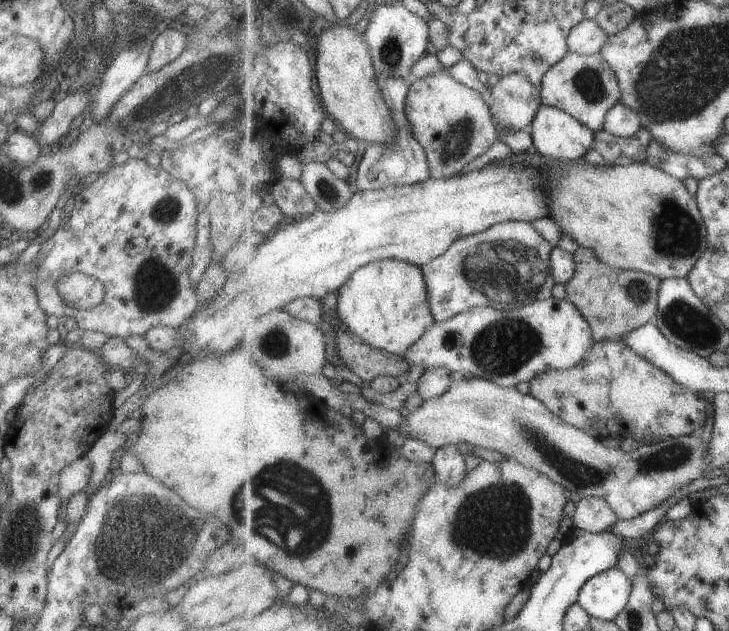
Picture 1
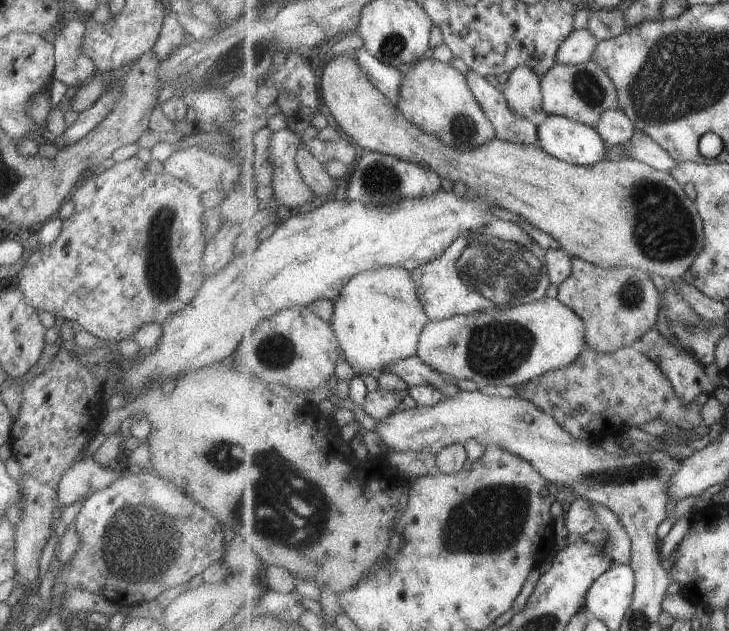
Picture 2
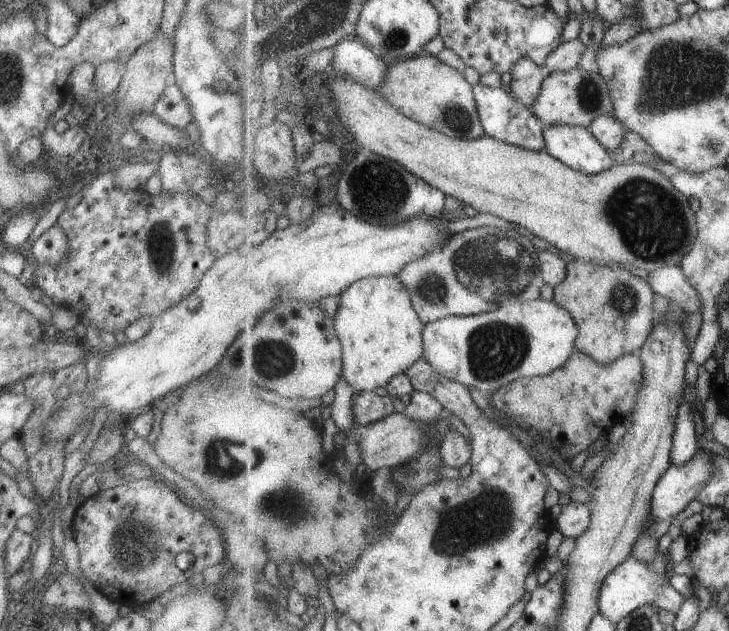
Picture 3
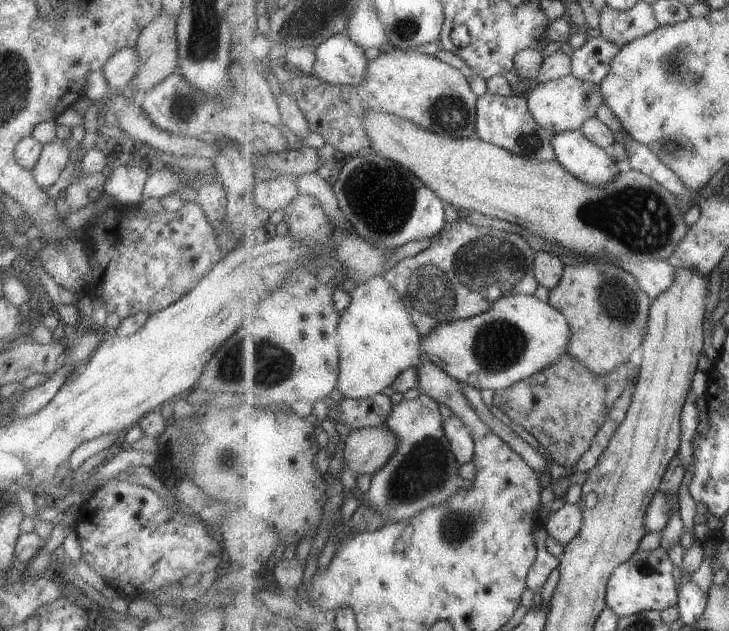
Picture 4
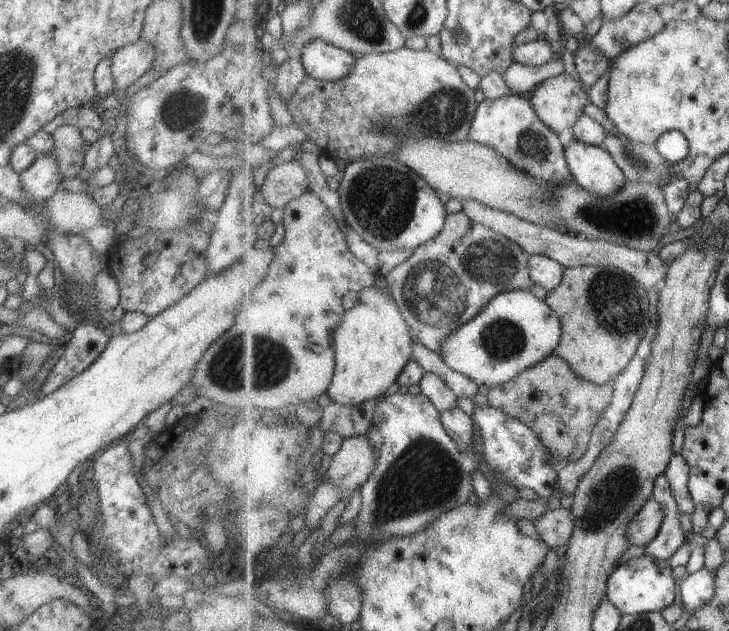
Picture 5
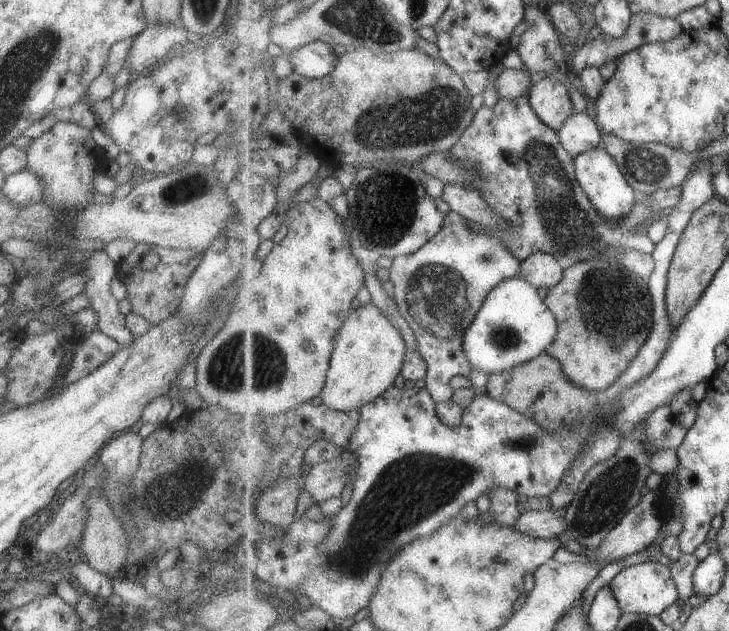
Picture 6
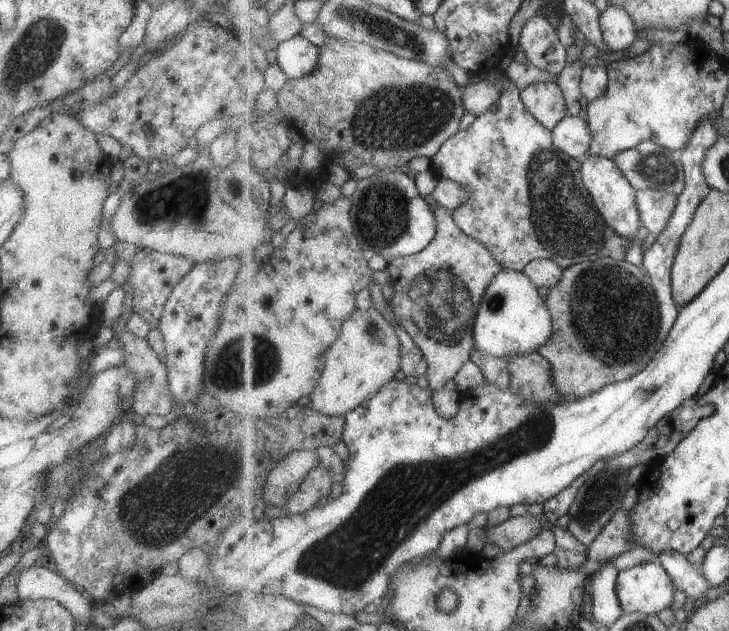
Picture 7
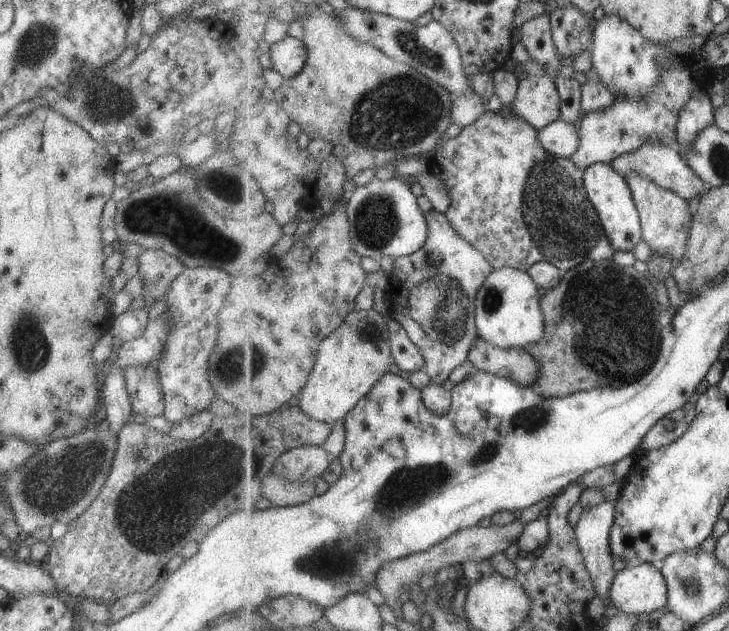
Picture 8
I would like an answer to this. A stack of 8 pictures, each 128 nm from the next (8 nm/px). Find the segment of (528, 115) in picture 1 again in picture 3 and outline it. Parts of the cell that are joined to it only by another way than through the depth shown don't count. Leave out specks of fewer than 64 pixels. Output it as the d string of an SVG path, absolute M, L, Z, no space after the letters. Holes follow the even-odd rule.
M523 56L515 64L512 70L513 81L510 89L512 95L526 104L527 108L533 108L535 100L541 94L544 80L550 75L550 70L545 66L539 66L528 56Z

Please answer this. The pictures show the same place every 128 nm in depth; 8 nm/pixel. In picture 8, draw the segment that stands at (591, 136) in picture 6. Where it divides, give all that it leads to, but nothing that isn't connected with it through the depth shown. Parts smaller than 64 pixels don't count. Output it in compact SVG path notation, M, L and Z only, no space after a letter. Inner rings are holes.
M559 118L543 130L539 130L539 142L553 156L571 158L581 144L579 129L578 124L571 124Z

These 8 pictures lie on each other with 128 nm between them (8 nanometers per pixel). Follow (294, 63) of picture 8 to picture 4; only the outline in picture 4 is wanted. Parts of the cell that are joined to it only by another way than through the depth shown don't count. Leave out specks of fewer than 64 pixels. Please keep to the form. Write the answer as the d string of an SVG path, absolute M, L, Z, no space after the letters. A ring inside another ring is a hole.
M346 33L327 37L314 49L314 55L313 74L325 82L359 86L367 76L370 60Z

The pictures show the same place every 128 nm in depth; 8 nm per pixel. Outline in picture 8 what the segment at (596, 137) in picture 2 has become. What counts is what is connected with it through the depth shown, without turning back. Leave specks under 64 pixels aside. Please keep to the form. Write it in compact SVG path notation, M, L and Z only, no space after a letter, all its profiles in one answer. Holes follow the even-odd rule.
M597 163L584 171L587 194L590 196L616 251L633 250L642 240L642 220L626 176L619 174L611 164Z

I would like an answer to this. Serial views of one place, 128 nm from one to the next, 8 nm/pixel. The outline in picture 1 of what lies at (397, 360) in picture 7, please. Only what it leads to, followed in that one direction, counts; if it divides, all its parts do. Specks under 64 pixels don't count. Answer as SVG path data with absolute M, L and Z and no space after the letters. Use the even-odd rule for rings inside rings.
M386 259L363 266L338 291L338 323L355 337L377 349L405 355L437 320L430 308L429 293L422 268Z

